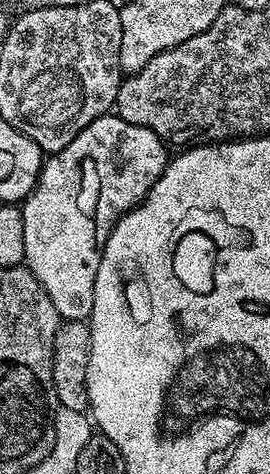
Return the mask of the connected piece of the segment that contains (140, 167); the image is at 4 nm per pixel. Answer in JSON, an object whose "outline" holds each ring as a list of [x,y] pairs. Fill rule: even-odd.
{"outline":[[[108,113],[92,120],[84,132],[60,152],[49,155],[42,163],[34,191],[21,203],[24,216],[25,265],[40,280],[48,300],[56,307],[59,319],[86,322],[94,303],[94,281],[100,268],[100,256],[112,228],[133,206],[139,206],[148,192],[166,171],[168,147],[166,143],[143,126],[128,124],[128,120]]]}

